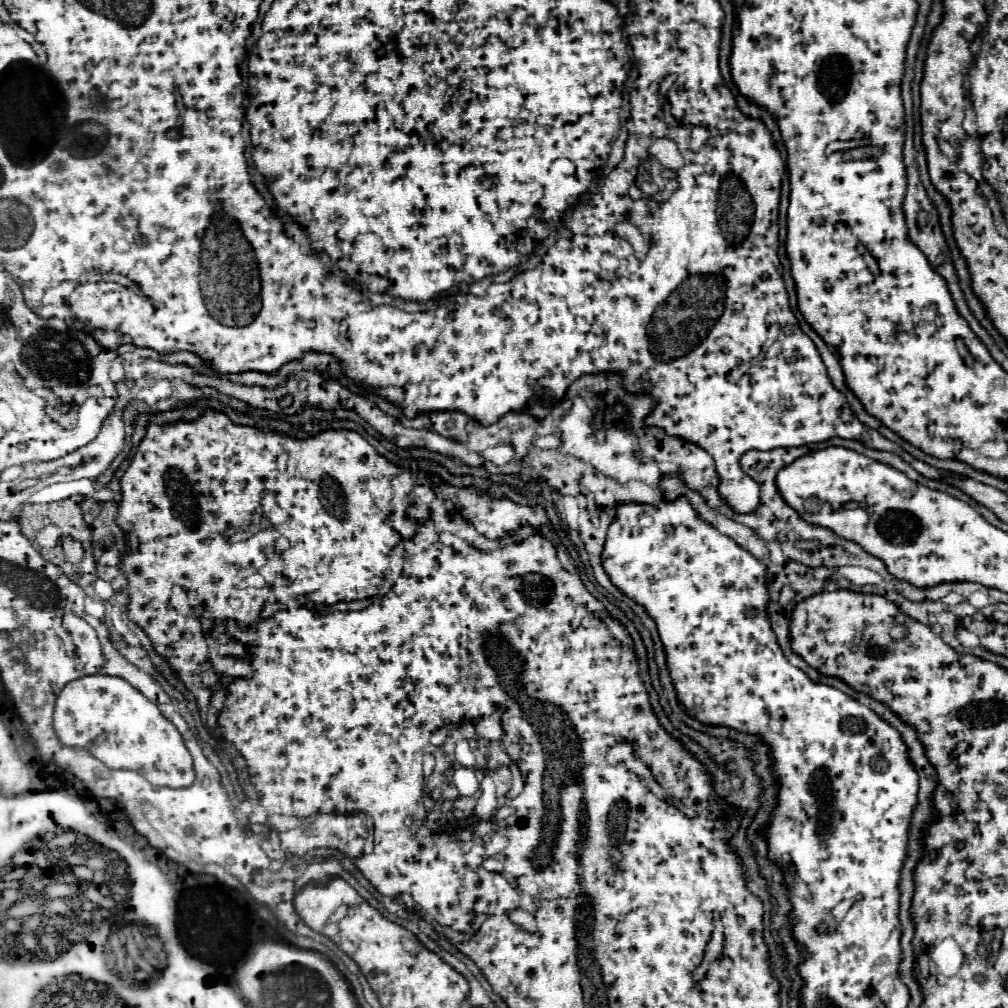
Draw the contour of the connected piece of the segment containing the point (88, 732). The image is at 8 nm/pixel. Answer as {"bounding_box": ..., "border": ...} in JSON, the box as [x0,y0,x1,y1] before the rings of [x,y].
{"bounding_box":[53,674,195,788],"border":[[[95,674],[95,676],[83,676],[69,682],[57,698],[55,714],[53,714],[53,730],[61,740],[61,744],[89,750],[97,760],[101,760],[109,768],[139,770],[155,786],[185,788],[191,786],[195,780],[191,754],[185,748],[185,742],[177,732],[177,728],[161,714],[161,710],[153,702],[149,702],[137,688],[133,688],[123,678]]]}

